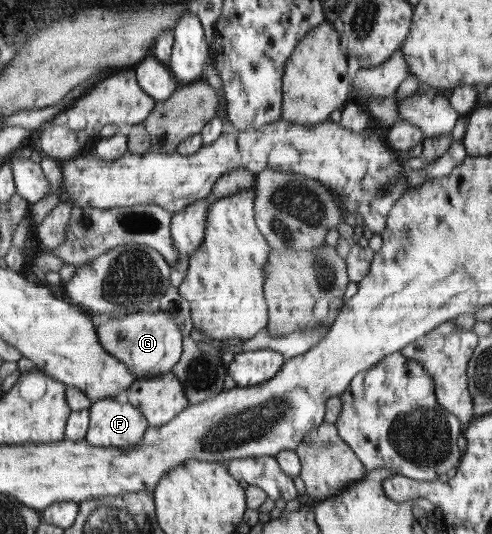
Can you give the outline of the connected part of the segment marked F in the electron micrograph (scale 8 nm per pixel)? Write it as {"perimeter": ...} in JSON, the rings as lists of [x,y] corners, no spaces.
{"perimeter":[[[101,399],[90,408],[90,423],[85,440],[93,446],[135,446],[149,426],[145,415],[131,403],[120,404],[115,399]]]}

